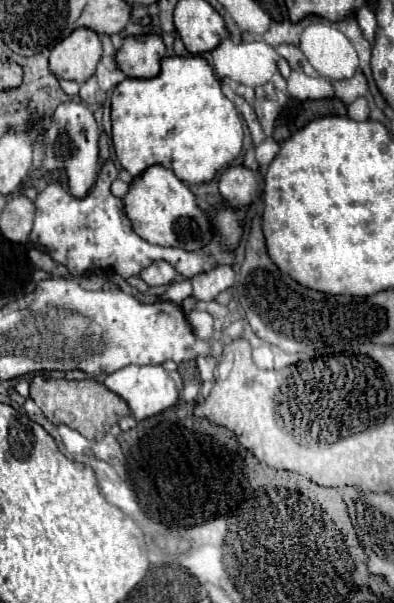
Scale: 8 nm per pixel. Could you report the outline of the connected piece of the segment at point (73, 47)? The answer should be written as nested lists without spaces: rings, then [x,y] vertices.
[[[77,28],[53,48],[49,56],[49,68],[59,78],[83,84],[95,74],[101,52],[101,40],[97,32],[89,28]]]

